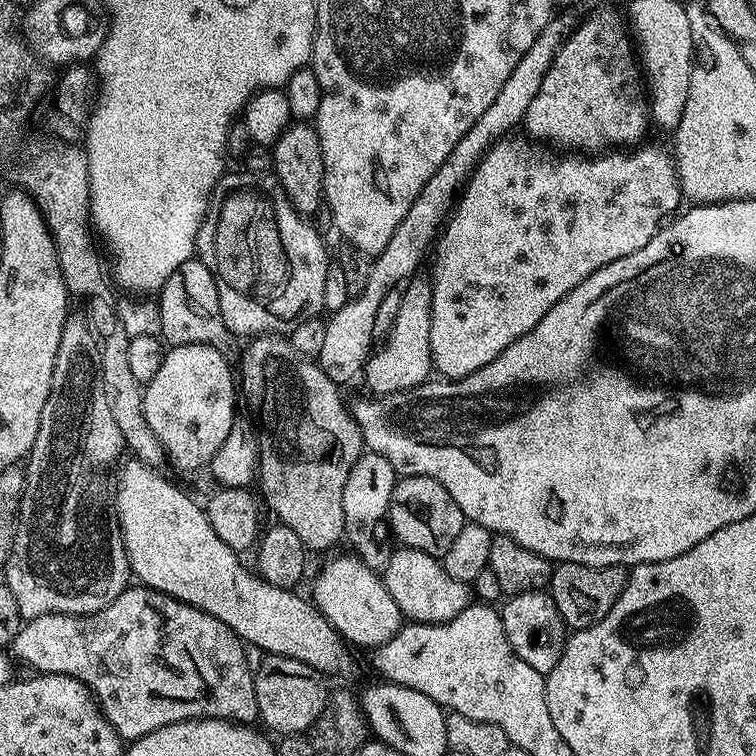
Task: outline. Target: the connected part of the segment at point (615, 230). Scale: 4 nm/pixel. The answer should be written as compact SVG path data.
M505 138L493 145L489 152L484 153L471 180L463 189L454 211L449 215L446 227L434 248L436 276L434 275L432 286L432 325L430 326L432 362L437 373L441 372L442 375L449 376L453 382L459 382L464 377L471 376L482 366L494 362L494 358L498 358L498 354L502 354L506 346L510 346L517 338L528 333L566 293L577 288L590 274L646 246L646 242L650 242L650 238L654 238L654 234L659 232L665 221L673 215L672 200L668 196L679 197L681 195L673 157L669 153L667 156L660 148L640 146L631 154L600 154L597 155L600 156L597 160L556 161L548 156L532 156L530 149L523 148L520 144L511 144L510 141L511 139Z

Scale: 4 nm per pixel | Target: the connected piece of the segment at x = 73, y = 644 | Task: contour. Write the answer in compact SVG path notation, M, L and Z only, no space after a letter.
M129 586L125 588L123 594L114 598L110 606L106 606L100 612L91 612L89 616L74 616L71 612L50 612L42 614L38 618L27 621L21 627L16 636L14 652L17 652L28 664L33 664L35 671L40 674L53 672L63 676L76 676L83 681L96 697L96 703L104 710L105 716L114 726L114 730L120 735L120 739L125 742L131 742L158 730L162 726L177 724L183 720L195 720L197 718L208 717L214 720L235 720L237 722L252 722L257 719L256 711L256 681L254 679L253 669L248 668L248 656L245 645L226 622L214 618L209 612L203 612L193 604L187 604L181 600L175 600L172 596L167 596L164 592L155 592L153 588L143 586Z

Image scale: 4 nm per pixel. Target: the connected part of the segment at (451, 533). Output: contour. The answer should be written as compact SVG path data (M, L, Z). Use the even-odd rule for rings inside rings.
M406 476L397 479L386 520L389 525L392 523L403 547L417 548L437 558L444 557L446 550L450 550L450 542L458 538L458 530L462 530L466 522L458 502L450 498L447 490L433 476Z

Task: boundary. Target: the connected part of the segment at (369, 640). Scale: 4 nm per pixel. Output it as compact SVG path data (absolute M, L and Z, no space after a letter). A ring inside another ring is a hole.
M347 555L325 566L310 596L320 613L349 645L361 644L364 648L375 650L398 634L402 613L394 598L390 598L390 590L386 590L383 579L355 555Z

